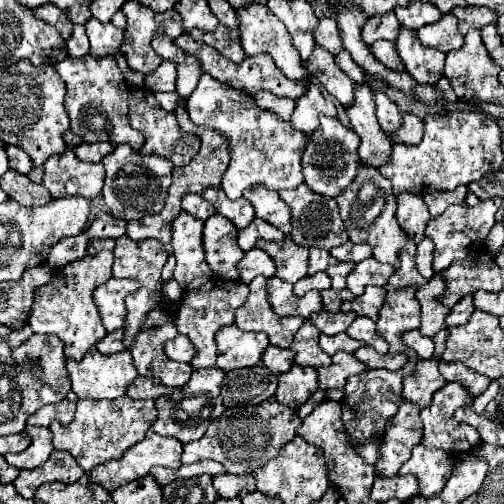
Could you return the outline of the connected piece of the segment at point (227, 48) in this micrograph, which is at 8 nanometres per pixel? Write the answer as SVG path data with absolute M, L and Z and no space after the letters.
M218 25L214 31L200 31L200 29L192 29L190 35L196 39L196 41L202 41L202 43L208 43L212 47L216 47L226 59L230 61L242 61L246 55L244 55L244 49L240 45L240 31L238 27L236 29L230 29L226 25Z

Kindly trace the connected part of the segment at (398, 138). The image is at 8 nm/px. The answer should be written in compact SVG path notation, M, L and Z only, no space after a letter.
M408 115L408 117L402 117L402 125L392 131L392 133L386 133L388 139L392 143L408 143L408 145L416 145L420 143L422 139L422 121L416 117L416 115Z

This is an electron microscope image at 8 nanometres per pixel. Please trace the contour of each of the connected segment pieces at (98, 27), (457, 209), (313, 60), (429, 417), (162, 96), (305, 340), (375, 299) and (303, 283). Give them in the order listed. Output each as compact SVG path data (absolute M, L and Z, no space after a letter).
M94 17L86 23L86 33L90 39L90 53L96 57L112 55L114 51L118 51L124 37L122 29L114 27L112 23L100 23Z
M488 199L488 201L480 201L478 205L470 207L466 203L460 203L460 205L452 205L448 207L440 217L432 219L426 227L426 237L430 237L434 241L434 263L432 263L432 269L438 273L438 271L444 271L452 265L452 261L456 259L464 259L464 255L472 253L472 251L478 251L484 247L484 239L486 235L490 233L490 229L494 227L496 223L496 213L502 205L502 199Z
M314 45L312 55L308 61L302 61L308 73L320 81L320 85L334 95L344 107L352 105L352 95L356 83L334 63L334 57L320 45Z
M446 383L440 391L436 391L432 405L422 409L420 417L424 421L424 437L422 437L422 445L424 447L436 447L442 451L448 451L452 455L458 455L466 449L472 449L476 443L480 443L480 437L476 435L474 427L468 427L464 423L458 423L454 419L454 411L460 407L468 407L474 403L474 397L468 393L468 389L460 383Z
M174 92L170 93L154 93L158 104L165 109L166 111L174 111L178 104L178 99L180 99L179 95Z
M304 323L304 327L300 327L300 331L296 333L296 339L292 341L292 351L296 351L296 363L302 367L328 367L332 363L332 359L328 357L326 351L320 349L318 345L318 337L320 331L312 325L312 323Z
M370 285L370 287L366 287L362 297L354 297L352 301L344 301L342 309L344 311L354 311L356 315L370 317L372 321L376 321L380 309L384 305L384 297L386 297L386 289L384 287Z
M320 271L320 273L316 273L316 275L310 275L310 277L300 279L300 281L294 285L294 293L296 293L296 295L304 295L304 293L308 293L308 291L312 291L312 289L322 291L322 289L328 289L328 287L330 287L330 277Z

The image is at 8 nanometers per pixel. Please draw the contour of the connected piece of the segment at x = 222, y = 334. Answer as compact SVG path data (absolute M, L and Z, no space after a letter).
M228 325L216 333L216 345L218 345L216 365L224 371L232 371L256 365L268 347L268 335L240 331L236 325Z

